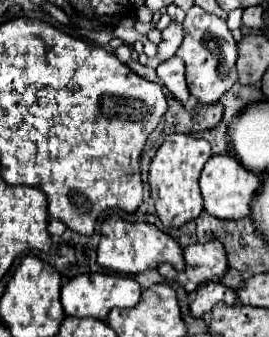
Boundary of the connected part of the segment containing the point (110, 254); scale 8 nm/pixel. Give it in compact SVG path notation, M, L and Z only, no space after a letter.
M111 214L101 224L101 240L97 248L97 262L103 268L109 268L113 272L121 274L139 274L149 268L157 268L163 262L173 264L177 270L185 270L183 262L183 248L177 238L165 234L155 224L147 222L125 222L121 216Z

